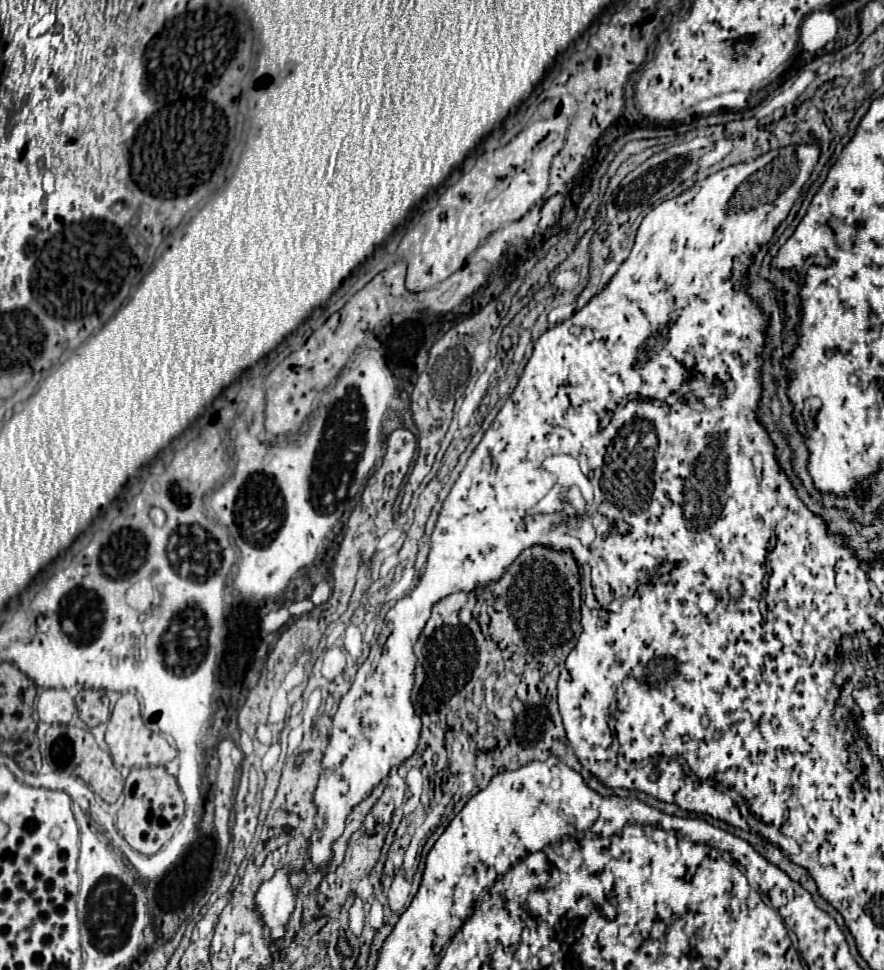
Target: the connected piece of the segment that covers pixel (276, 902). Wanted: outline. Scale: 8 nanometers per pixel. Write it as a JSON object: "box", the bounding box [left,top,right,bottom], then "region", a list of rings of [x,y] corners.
{"box":[256,869,294,939],"region":[[[282,869],[270,881],[262,883],[256,893],[256,905],[270,939],[284,937],[284,925],[294,909],[294,889],[290,887],[288,873]]]}

